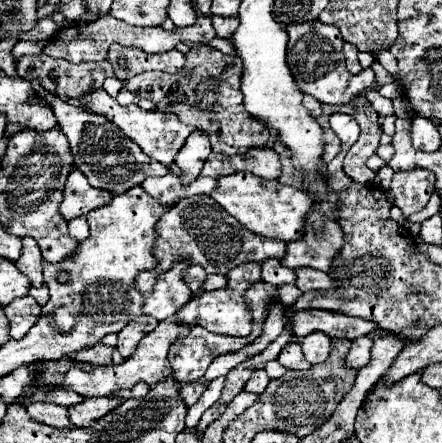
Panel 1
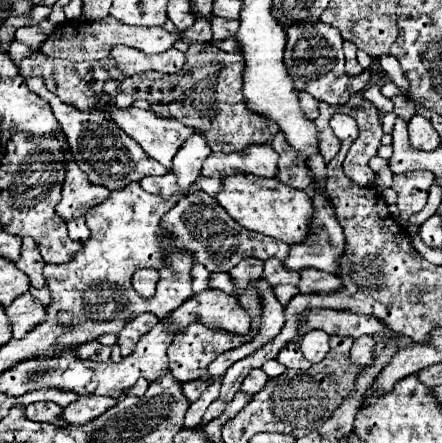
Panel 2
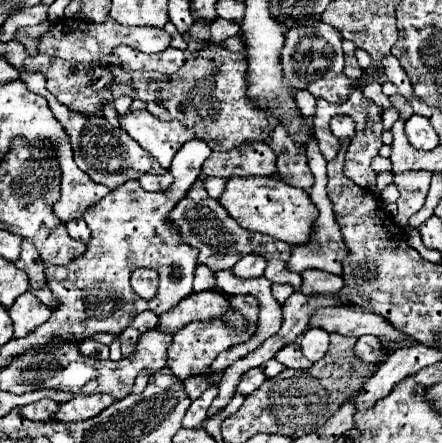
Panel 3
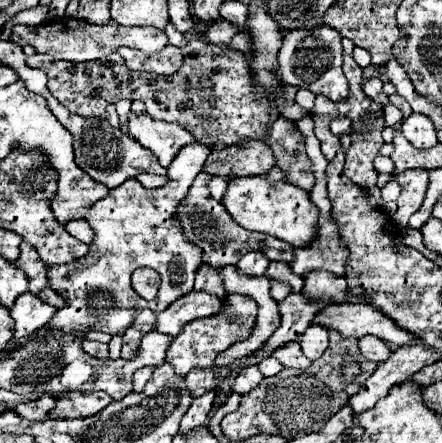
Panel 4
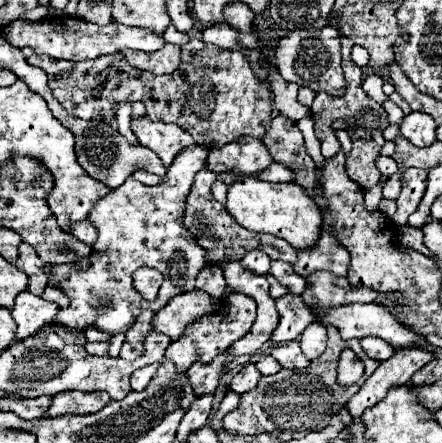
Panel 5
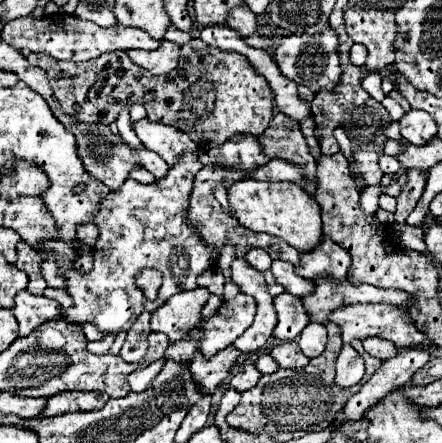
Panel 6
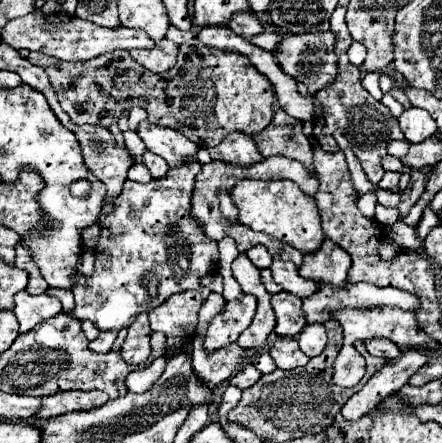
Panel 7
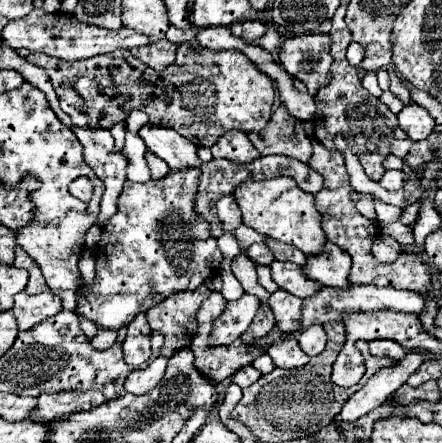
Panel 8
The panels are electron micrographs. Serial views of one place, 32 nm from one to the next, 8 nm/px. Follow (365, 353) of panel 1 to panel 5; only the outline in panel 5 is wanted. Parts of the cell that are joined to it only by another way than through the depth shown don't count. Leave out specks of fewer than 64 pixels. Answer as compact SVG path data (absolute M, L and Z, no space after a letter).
M366 336L360 340L364 352L370 356L370 358L376 358L376 360L388 360L388 356L392 356L392 352L396 352L388 342L380 340L380 338L372 338L372 336Z

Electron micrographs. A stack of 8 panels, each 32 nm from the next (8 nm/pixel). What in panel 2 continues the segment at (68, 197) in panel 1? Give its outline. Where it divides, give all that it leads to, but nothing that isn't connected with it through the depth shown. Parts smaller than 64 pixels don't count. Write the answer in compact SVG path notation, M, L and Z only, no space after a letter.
M64 148L64 170L66 170L66 178L62 184L62 200L60 204L56 204L56 214L68 222L72 218L80 218L84 216L92 206L96 206L98 202L102 202L110 190L104 186L96 186L88 180L88 176L84 176L84 172L80 172L80 168L76 166L76 162L70 156L70 148Z

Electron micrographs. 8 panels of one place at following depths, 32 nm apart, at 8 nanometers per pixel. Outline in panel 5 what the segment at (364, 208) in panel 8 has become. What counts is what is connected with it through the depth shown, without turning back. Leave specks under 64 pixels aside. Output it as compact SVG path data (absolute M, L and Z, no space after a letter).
M378 184L368 190L364 190L364 206L372 211L378 210L379 202L382 198L382 185Z

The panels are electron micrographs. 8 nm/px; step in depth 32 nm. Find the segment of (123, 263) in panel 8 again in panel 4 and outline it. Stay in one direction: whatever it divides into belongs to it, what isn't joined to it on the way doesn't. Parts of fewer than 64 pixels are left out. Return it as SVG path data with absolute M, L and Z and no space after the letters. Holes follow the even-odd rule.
M190 144L178 152L178 156L168 166L168 184L160 188L144 188L136 178L126 180L120 188L110 190L110 194L98 200L86 214L88 224L94 228L96 238L90 244L90 252L64 266L50 266L48 280L50 286L62 294L68 304L56 312L56 316L38 330L34 338L40 338L48 330L64 330L66 334L86 334L86 330L102 330L114 334L124 334L132 326L132 320L144 308L160 312L168 308L176 298L192 292L194 276L200 262L200 248L184 240L180 224L176 224L176 208L188 194L194 176L202 170L210 148L204 144ZM148 266L162 274L162 284L158 296L146 302L138 296L130 284L130 276L136 268Z

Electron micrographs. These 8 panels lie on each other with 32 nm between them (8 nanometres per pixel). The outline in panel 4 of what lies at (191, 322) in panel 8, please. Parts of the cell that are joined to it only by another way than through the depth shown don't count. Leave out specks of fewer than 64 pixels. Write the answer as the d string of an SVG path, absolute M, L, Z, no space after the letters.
M188 292L188 296L180 296L180 300L174 300L164 312L158 312L156 330L162 334L178 336L186 324L190 324L196 318L218 314L222 308L222 300L208 294L208 292Z

